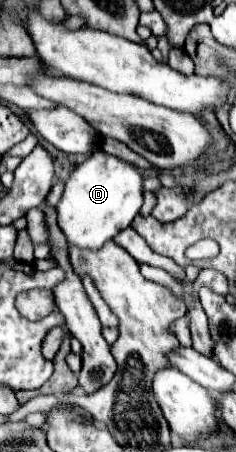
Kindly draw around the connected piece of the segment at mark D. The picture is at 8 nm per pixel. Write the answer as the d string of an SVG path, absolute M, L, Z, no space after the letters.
M98 150L90 154L82 164L78 164L66 180L62 200L56 206L58 226L62 228L70 244L98 250L106 240L114 238L118 232L130 226L134 216L140 212L142 202L144 190L142 174L138 172L138 168Z

